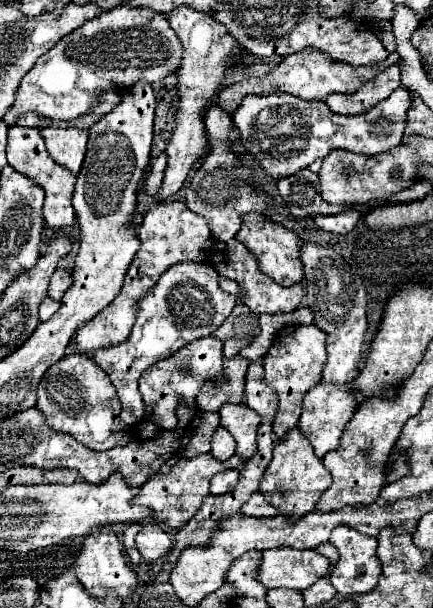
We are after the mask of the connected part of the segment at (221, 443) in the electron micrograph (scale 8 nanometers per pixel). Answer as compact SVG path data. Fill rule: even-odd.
M219 426L215 430L215 434L213 434L209 454L213 458L217 458L219 462L225 462L227 458L231 458L235 454L235 440L233 440L233 436L223 426Z

